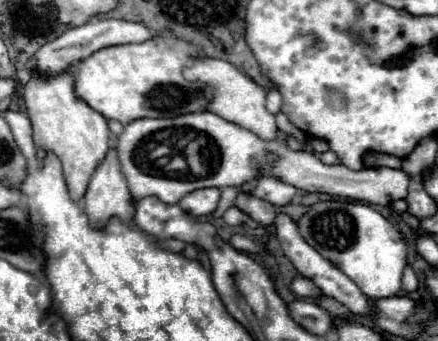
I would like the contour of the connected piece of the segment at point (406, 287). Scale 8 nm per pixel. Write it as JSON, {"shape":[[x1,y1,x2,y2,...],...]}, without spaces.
{"shape":[[408,266,404,270,404,276,402,276,402,290,404,292,414,292,418,288,418,278,416,278,416,272]]}

